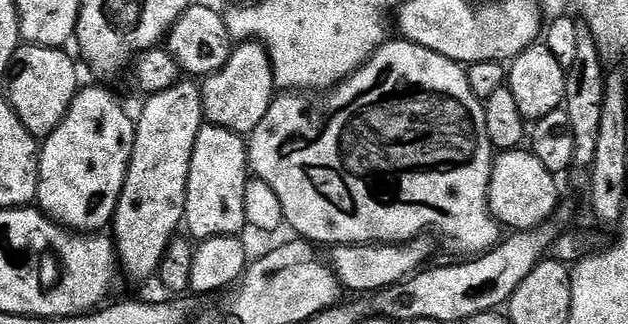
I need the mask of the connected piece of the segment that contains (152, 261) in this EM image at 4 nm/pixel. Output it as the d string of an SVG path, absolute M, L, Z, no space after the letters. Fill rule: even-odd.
M181 80L173 88L165 88L165 92L150 95L143 111L137 114L133 156L113 219L113 241L122 273L124 270L139 282L156 277L171 239L184 225L193 144L197 144L197 132L205 124L203 92L191 82Z

